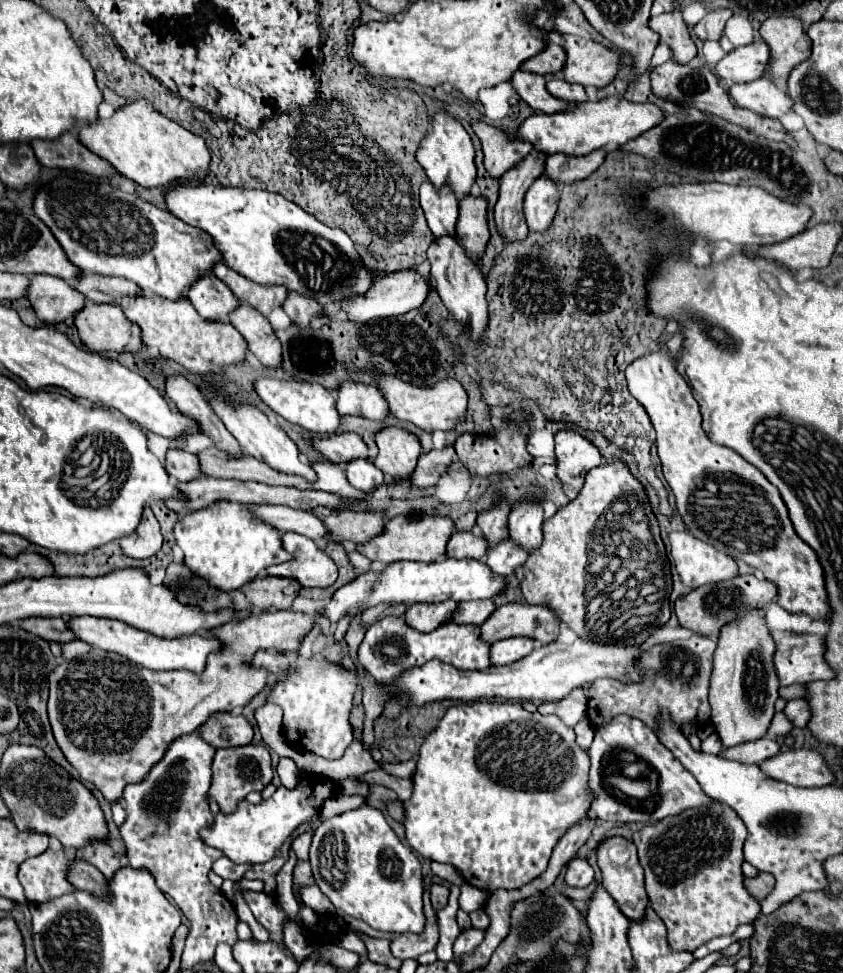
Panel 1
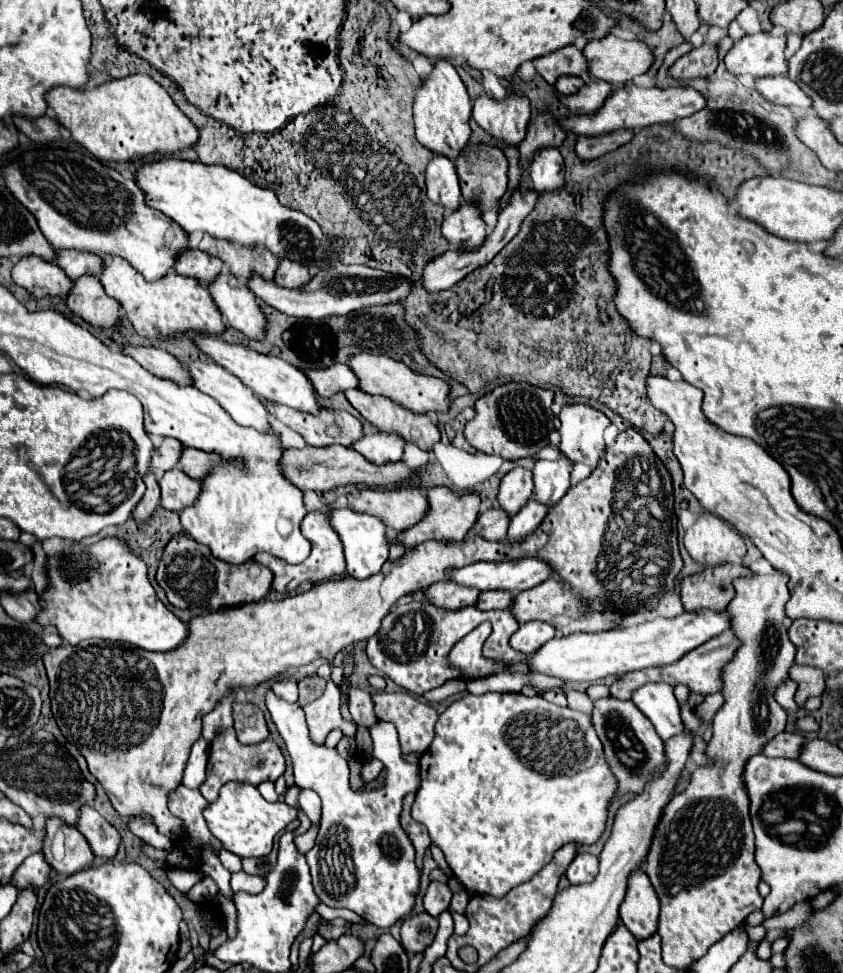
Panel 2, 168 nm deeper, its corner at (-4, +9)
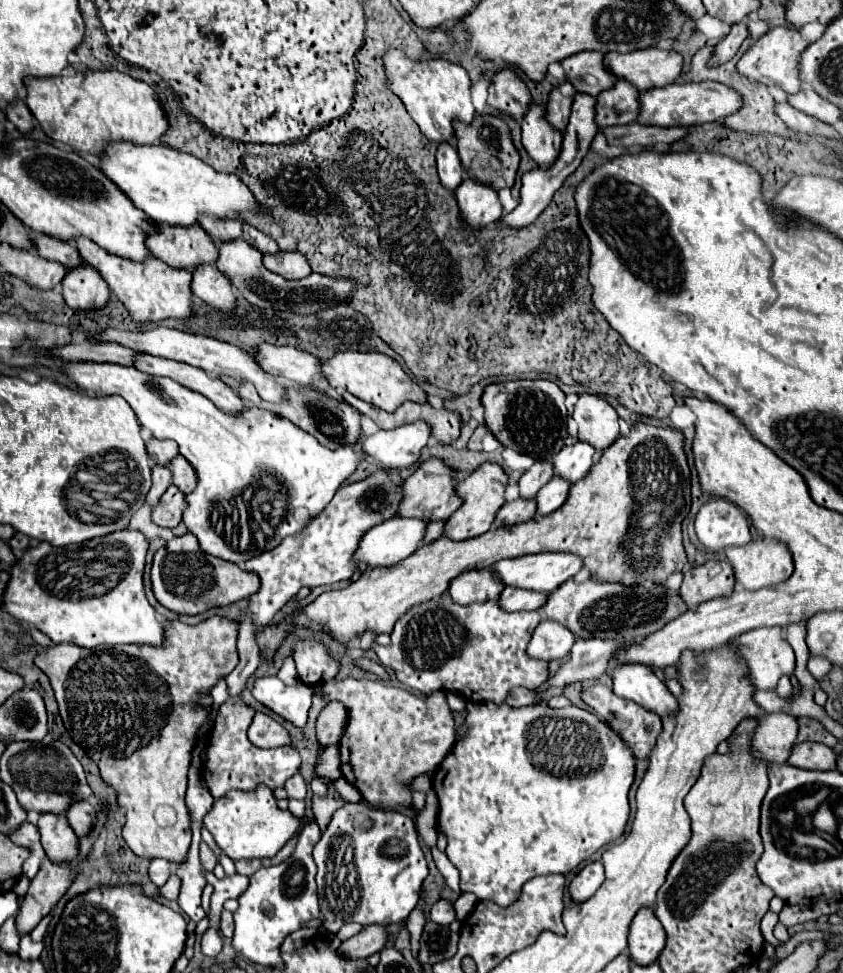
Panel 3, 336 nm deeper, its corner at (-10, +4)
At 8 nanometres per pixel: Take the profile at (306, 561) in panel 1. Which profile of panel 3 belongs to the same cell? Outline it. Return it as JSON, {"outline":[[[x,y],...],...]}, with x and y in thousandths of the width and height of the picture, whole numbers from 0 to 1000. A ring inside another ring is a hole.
{"outline":[[[447,483],[428,495],[416,495],[405,499],[395,514],[376,528],[359,547],[350,551],[340,551],[329,563],[312,567],[291,578],[293,588],[302,588],[310,596],[307,606],[295,615],[291,629],[281,635],[284,654],[281,654],[281,670],[284,682],[269,695],[272,715],[284,717],[286,709],[291,707],[293,697],[305,689],[310,682],[310,668],[302,660],[302,650],[319,643],[321,635],[359,604],[374,604],[383,600],[397,600],[402,596],[414,596],[423,586],[431,588],[431,580],[419,573],[421,565],[426,563],[426,555],[435,545],[442,541],[459,536],[471,530],[473,518],[478,514],[478,491],[471,495],[464,493],[461,485]]]}

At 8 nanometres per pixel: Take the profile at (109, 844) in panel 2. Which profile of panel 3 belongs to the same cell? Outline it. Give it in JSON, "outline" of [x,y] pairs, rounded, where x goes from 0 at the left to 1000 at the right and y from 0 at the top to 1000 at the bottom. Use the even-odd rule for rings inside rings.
{"outline":[[[91,822],[77,832],[77,839],[87,855],[91,859],[101,859],[108,851],[108,845],[113,845],[113,828],[106,822]]]}

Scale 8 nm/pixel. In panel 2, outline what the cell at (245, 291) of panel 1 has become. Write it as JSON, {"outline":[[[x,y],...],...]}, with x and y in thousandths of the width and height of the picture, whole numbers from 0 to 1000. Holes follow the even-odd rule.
{"outline":[[[248,242],[238,246],[236,256],[260,264],[272,272],[274,281],[288,289],[295,289],[300,283],[307,283],[314,289],[324,289],[331,274],[331,266],[319,262],[319,258],[291,258],[291,254],[276,254],[276,250],[262,250],[262,246],[257,248]]]}

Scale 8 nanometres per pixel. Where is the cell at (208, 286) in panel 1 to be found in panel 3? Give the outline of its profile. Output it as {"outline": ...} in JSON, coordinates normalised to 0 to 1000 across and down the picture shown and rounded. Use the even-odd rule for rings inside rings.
{"outline":[[[227,230],[222,234],[189,232],[186,238],[174,243],[172,253],[193,269],[224,277],[238,269],[255,271],[255,263],[260,263],[253,245],[236,230]]]}

